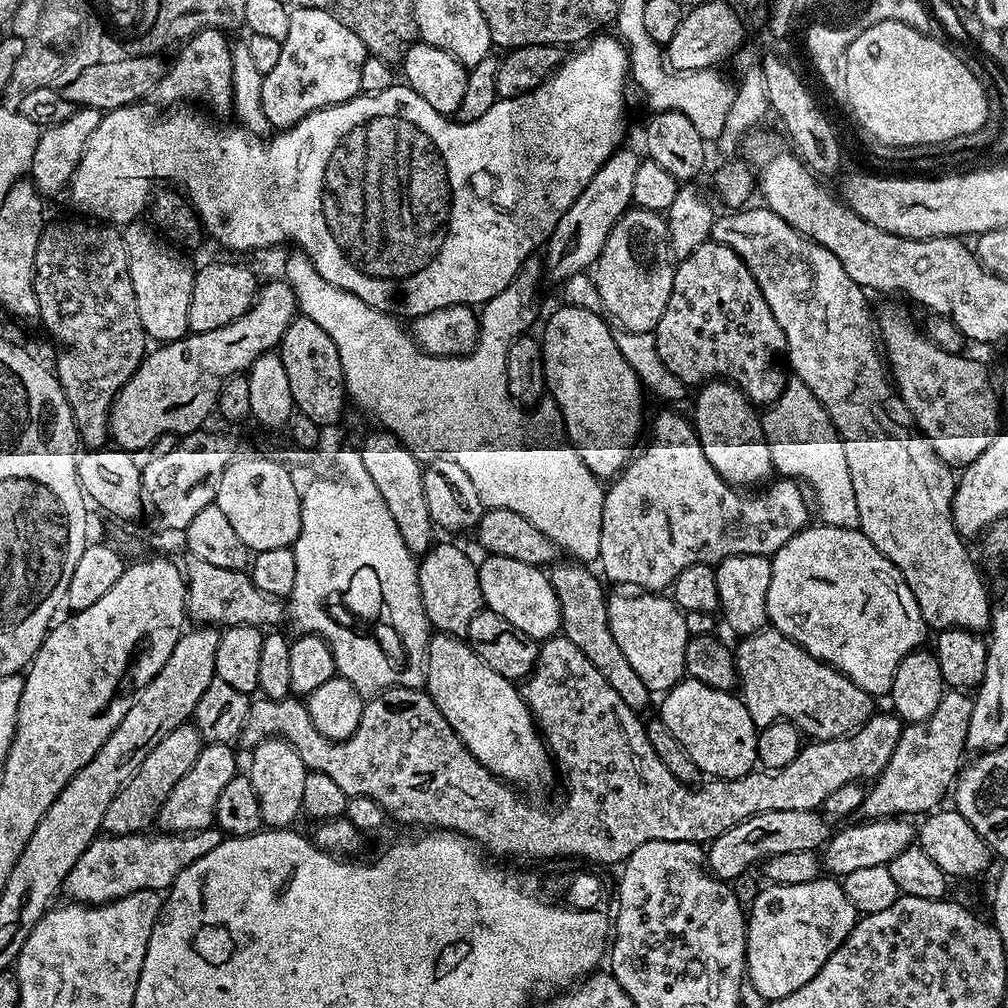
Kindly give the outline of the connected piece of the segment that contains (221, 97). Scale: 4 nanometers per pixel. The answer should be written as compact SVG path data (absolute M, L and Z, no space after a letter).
M204 28L179 45L180 53L167 65L163 78L158 82L154 96L167 106L181 102L195 102L209 113L233 111L231 54L233 45L221 29Z

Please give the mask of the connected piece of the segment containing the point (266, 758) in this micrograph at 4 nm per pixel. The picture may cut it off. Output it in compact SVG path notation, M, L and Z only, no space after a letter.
M273 738L263 740L251 749L252 761L246 768L250 782L254 782L254 791L258 793L258 806L262 809L262 822L264 828L291 829L296 819L301 819L304 807L302 806L302 793L306 783L307 766L298 758L298 750L290 742Z

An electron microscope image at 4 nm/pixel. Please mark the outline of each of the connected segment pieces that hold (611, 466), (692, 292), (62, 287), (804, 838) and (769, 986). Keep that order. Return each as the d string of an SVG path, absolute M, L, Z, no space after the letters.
M560 306L560 309L549 318L544 324L544 336L542 335L542 347L544 349L544 383L546 385L547 395L560 408L560 418L562 421L562 431L569 444L576 449L576 453L582 458L582 462L586 462L588 469L595 476L600 477L601 481L608 482L620 475L626 463L624 457L624 440L636 440L640 436L640 431L645 431L646 420L644 424L644 396L646 397L645 389L641 385L641 380L631 368L630 363L626 362L622 353L615 345L612 337L612 328L609 321L605 319L600 312L591 312L588 309L578 307Z
M709 242L698 246L694 254L675 265L674 286L670 290L670 302L666 302L666 310L662 310L662 318L655 330L658 358L670 375L678 378L687 386L703 386L714 380L726 380L736 385L753 405L767 406L782 394L786 383L786 357L788 343L786 334L782 334L782 326L778 326L778 318L766 306L766 298L754 282L754 274L730 250L730 246L722 246Z
M84 218L79 219L60 220L57 224L52 224L52 222L45 223L44 232L38 238L38 254L34 254L34 294L38 294L39 323L44 323L45 330L64 347L64 353L57 358L56 364L54 363L54 371L56 381L62 386L64 396L68 399L68 405L76 423L76 434L79 443L85 449L95 450L105 447L106 441L109 439L108 414L112 411L112 403L115 402L116 395L122 390L122 386L126 386L126 382L140 368L140 364L144 361L144 357L150 348L150 337L144 331L140 315L138 314L136 295L134 294L134 282L130 278L128 247L124 245L124 237L121 229L116 226L109 226L104 222L89 222Z
M770 810L766 814L754 814L707 845L707 867L720 880L736 882L747 868L754 867L756 863L757 867L770 856L791 854L794 850L816 852L823 849L830 839L827 822L819 811L810 810Z
M817 878L810 882L802 882L798 886L782 886L768 884L752 900L752 908L747 909L748 941L746 942L746 980L761 996L764 1002L786 998L786 994L794 994L798 986L806 986L822 966L826 966L826 958L842 946L842 942L854 930L858 913L850 898L844 893L843 883L835 879Z

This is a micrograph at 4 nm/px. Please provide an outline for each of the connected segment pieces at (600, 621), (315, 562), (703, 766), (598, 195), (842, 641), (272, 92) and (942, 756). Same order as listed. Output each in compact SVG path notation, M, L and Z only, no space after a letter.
M557 563L550 572L554 594L560 607L562 634L570 642L574 642L574 646L578 646L578 650L582 650L582 654L586 654L586 658L590 658L590 662L594 662L594 670L598 670L598 674L602 674L602 678L606 678L606 682L610 682L610 686L614 686L618 698L622 698L622 702L626 702L626 706L630 706L638 714L643 713L643 708L647 706L648 699L650 699L650 693L648 687L642 682L642 678L638 678L638 674L634 674L634 666L630 666L630 662L626 662L626 654L622 654L622 646L618 646L618 642L614 642L614 634L610 634L609 593L604 592L603 586L605 587L605 585L602 583L601 577L597 573L596 577L588 569L591 567L585 566L583 563L567 563Z
M316 478L308 489L306 487L303 489L300 497L302 530L298 534L296 543L291 547L294 566L298 566L298 574L294 577L294 590L286 608L287 615L300 627L301 633L320 636L331 646L337 673L344 676L346 682L350 682L362 694L375 694L383 692L386 688L423 689L426 684L430 625L426 618L426 610L422 606L422 594L416 573L417 557L413 556L410 550L406 550L406 542L402 542L402 534L398 534L394 526L394 518L390 518L390 510L386 510L386 502L382 502L382 494L376 496L376 500L340 500L340 492L344 492L344 488L332 488L332 483L325 484L322 478Z
M685 678L663 693L661 700L664 701L660 704L658 719L669 728L670 734L681 743L686 754L693 759L705 777L733 780L746 775L747 772L753 771L757 767L756 733L758 729L739 695L714 690L702 682Z
M628 146L621 147L600 167L598 174L586 182L586 190L578 194L570 210L562 214L558 226L554 226L548 236L542 252L542 272L547 279L549 276L563 282L572 275L587 273L595 265L598 254L602 254L602 246L606 246L606 238L610 238L610 230L614 230L620 217L633 207L634 177L640 161L641 157L635 156Z
M819 522L794 534L794 538L790 538L790 542L786 542L786 546L779 548L770 559L772 562L770 590L766 590L768 624L798 646L802 646L802 650L806 650L814 658L818 658L824 664L829 664L831 668L836 668L843 676L850 678L850 682L854 682L854 686L868 689L869 696L879 698L883 692L884 695L891 693L894 674L898 670L902 658L906 658L906 654L917 651L923 645L920 643L923 642L924 635L929 635L930 632L922 618L922 610L918 610L918 602L914 602L914 594L910 594L910 586L906 586L906 582L900 571L894 566L894 562L890 562L890 558L883 556L878 550L878 546L874 546L874 542L870 542L870 538L866 538L866 534L859 528L839 528Z
M293 8L288 17L290 34L280 42L282 55L262 82L262 109L276 130L293 128L311 112L361 95L362 62L369 55L362 46L362 38L358 38L354 30L342 26L342 22L326 10Z
M964 690L945 691L934 714L917 724L904 724L890 762L865 791L859 815L864 820L923 817L939 809L944 795L953 791L965 763L973 697Z

